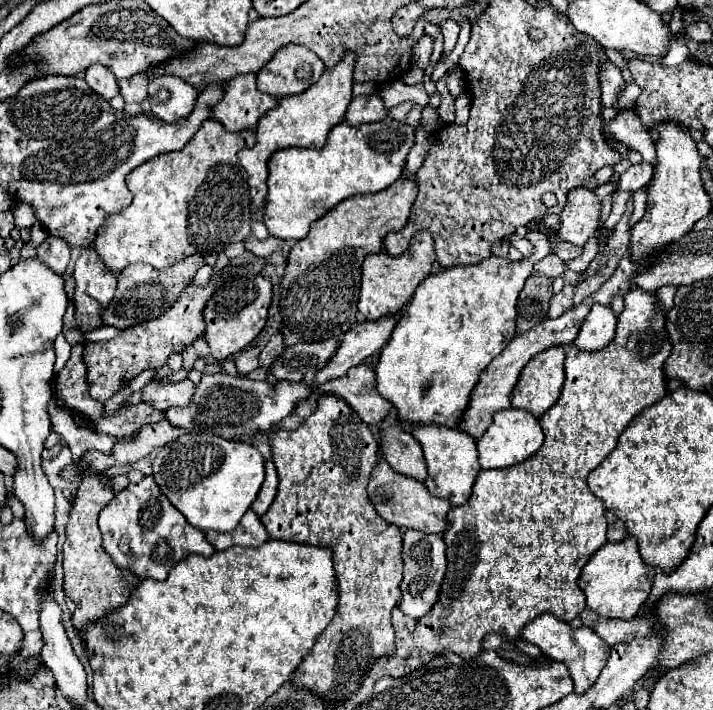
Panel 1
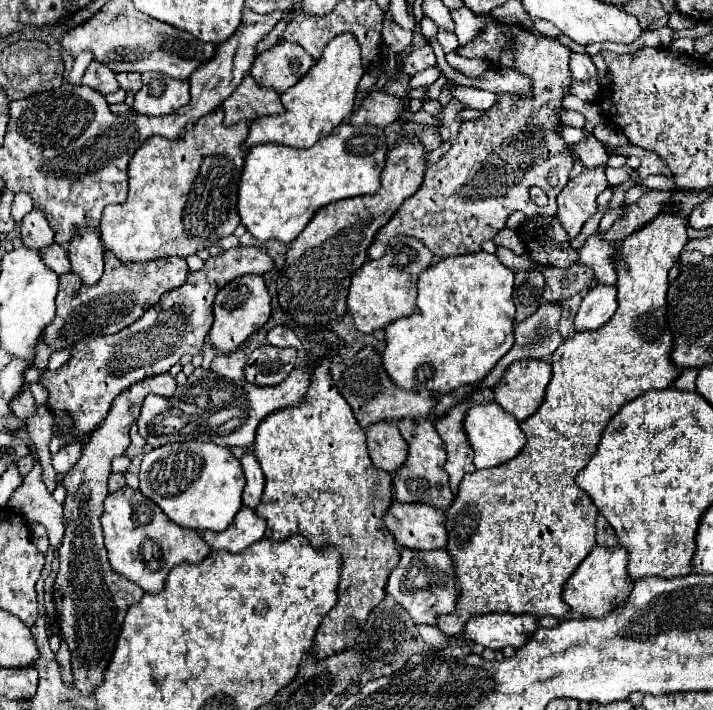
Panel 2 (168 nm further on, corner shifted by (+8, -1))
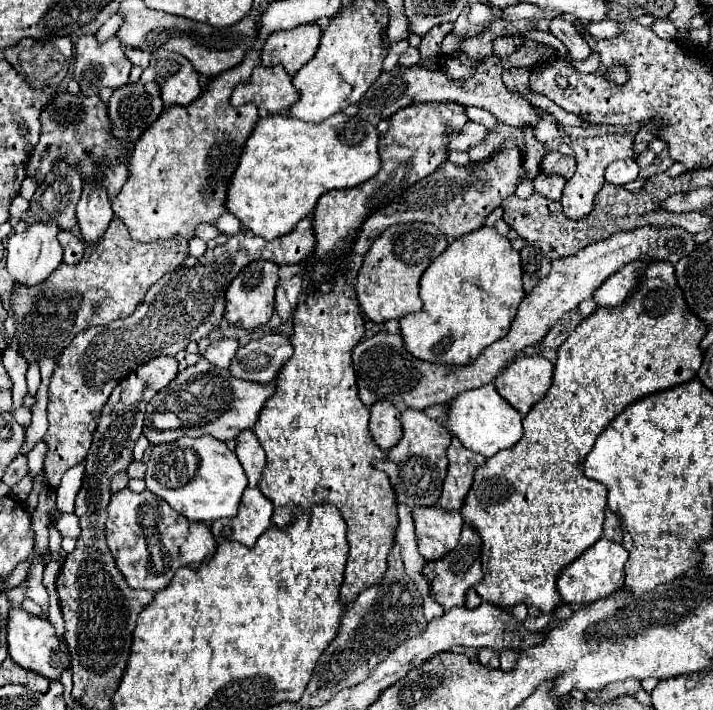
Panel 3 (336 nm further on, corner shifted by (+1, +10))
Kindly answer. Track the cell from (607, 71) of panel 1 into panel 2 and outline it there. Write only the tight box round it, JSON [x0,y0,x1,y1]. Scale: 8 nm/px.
[570,54,598,82]

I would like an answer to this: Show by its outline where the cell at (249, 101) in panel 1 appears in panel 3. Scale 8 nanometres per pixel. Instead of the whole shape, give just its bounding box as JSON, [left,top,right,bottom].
[231,65,299,113]

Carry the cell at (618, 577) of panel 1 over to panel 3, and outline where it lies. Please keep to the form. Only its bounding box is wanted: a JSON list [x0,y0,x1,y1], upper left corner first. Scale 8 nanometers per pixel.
[557,537,627,605]

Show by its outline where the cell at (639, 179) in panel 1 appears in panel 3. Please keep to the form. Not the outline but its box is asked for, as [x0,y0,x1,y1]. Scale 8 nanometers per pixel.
[605,159,639,185]

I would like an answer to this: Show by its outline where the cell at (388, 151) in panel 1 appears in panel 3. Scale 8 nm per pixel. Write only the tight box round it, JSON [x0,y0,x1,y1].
[225,113,379,241]

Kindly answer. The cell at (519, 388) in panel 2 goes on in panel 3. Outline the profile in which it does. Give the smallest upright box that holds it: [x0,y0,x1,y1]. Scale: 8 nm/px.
[495,355,553,415]

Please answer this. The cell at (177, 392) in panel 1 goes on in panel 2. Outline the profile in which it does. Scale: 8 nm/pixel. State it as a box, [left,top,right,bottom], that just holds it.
[54,374,176,694]

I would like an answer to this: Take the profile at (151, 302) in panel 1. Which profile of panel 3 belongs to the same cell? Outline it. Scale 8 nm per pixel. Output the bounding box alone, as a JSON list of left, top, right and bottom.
[9,217,189,365]

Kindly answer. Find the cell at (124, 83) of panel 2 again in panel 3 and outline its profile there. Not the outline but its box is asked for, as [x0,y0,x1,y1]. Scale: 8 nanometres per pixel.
[127,49,149,67]

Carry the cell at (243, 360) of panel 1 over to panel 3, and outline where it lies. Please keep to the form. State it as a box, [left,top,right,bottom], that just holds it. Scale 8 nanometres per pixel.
[201,339,239,369]

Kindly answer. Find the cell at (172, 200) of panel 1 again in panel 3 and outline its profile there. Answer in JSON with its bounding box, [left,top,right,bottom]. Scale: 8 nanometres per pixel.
[113,51,261,243]

